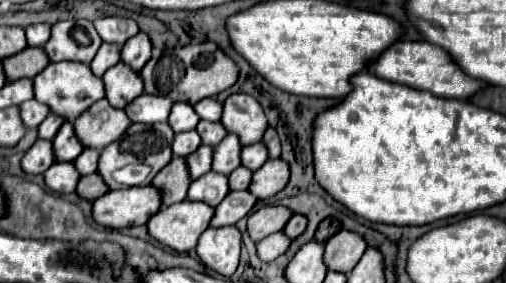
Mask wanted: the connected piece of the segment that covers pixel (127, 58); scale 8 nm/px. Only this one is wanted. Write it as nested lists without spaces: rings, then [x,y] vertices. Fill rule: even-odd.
[[[144,33],[134,35],[132,39],[128,39],[128,43],[122,45],[122,63],[132,67],[132,71],[140,71],[144,67],[144,63],[150,59],[150,39]]]

